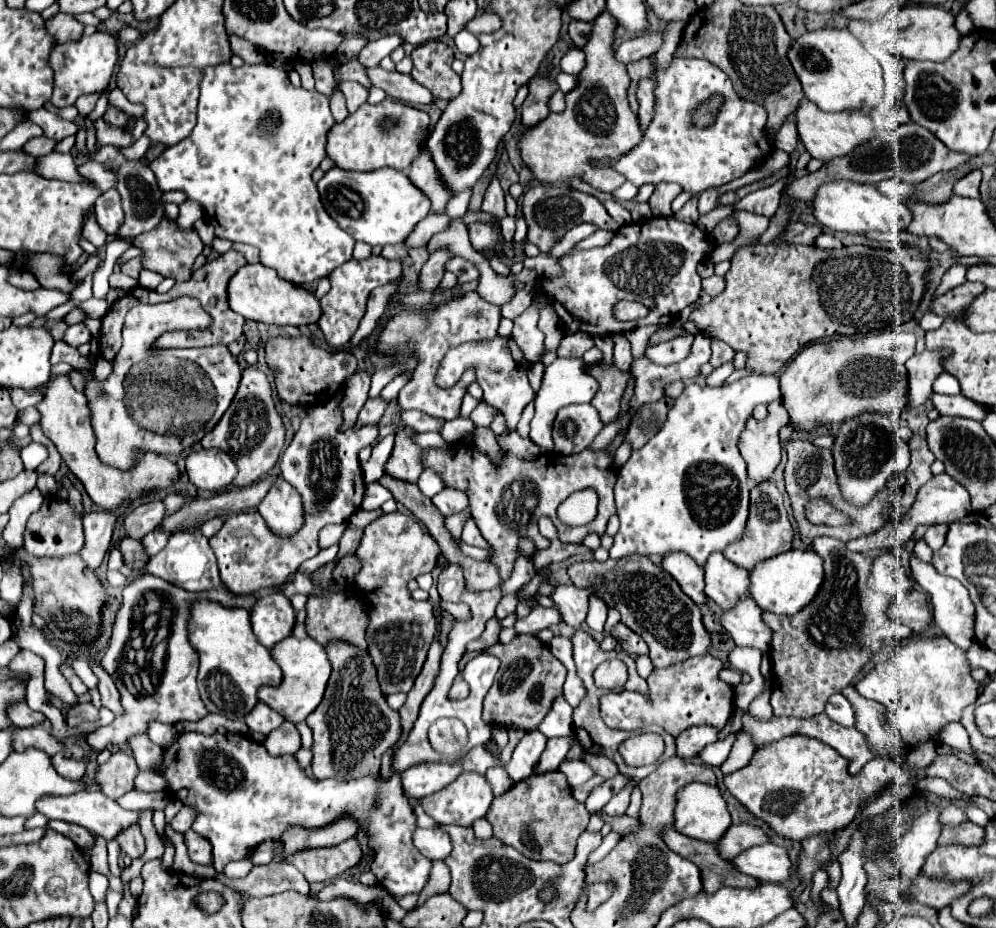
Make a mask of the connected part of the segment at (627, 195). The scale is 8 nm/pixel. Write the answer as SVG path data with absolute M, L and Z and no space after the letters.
M626 180L622 186L618 186L618 188L612 192L612 196L618 198L618 200L630 200L630 198L636 196L636 192L638 192L638 188L636 188L632 182Z

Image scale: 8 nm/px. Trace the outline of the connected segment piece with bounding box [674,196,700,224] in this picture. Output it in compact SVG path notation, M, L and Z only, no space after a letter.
M694 196L692 202L686 202L684 208L682 208L678 214L674 214L674 216L676 216L678 220L682 220L682 222L694 224L694 222L700 218L700 212L698 212L698 196Z

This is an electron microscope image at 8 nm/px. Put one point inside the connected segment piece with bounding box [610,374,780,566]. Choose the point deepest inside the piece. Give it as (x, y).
(687, 491)

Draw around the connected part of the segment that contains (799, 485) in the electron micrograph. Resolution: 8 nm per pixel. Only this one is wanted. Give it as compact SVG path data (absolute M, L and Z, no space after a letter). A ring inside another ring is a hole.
M788 440L786 442L786 454L788 454L788 462L786 462L786 468L784 468L784 480L786 480L786 492L790 496L790 502L792 502L792 510L794 510L794 518L798 522L798 530L800 530L800 538L802 542L810 544L816 536L832 536L832 538L838 538L842 542L846 540L852 540L852 538L858 538L870 530L876 530L876 528L866 528L868 524L876 524L876 516L874 520L868 518L868 510L862 506L862 508L856 508L852 506L850 502L844 500L844 496L840 494L840 488L838 488L838 478L836 478L836 470L834 470L834 458L832 458L832 450L828 448L816 448L812 442L808 440ZM820 494L826 494L828 500L832 504L836 504L842 512L846 512L854 524L850 526L838 526L838 528L830 528L830 526L814 526L806 514L804 514L804 504L814 498L814 496L820 496Z

